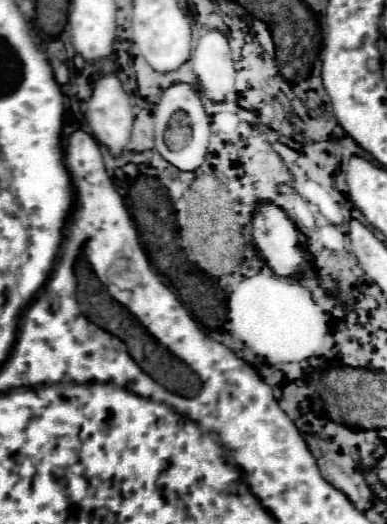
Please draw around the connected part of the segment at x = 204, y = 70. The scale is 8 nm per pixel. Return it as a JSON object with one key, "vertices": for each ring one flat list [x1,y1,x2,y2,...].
{"vertices":[[207,30,189,58,197,74,199,92,211,102,227,102,235,86,235,64,227,38,217,30]]}

